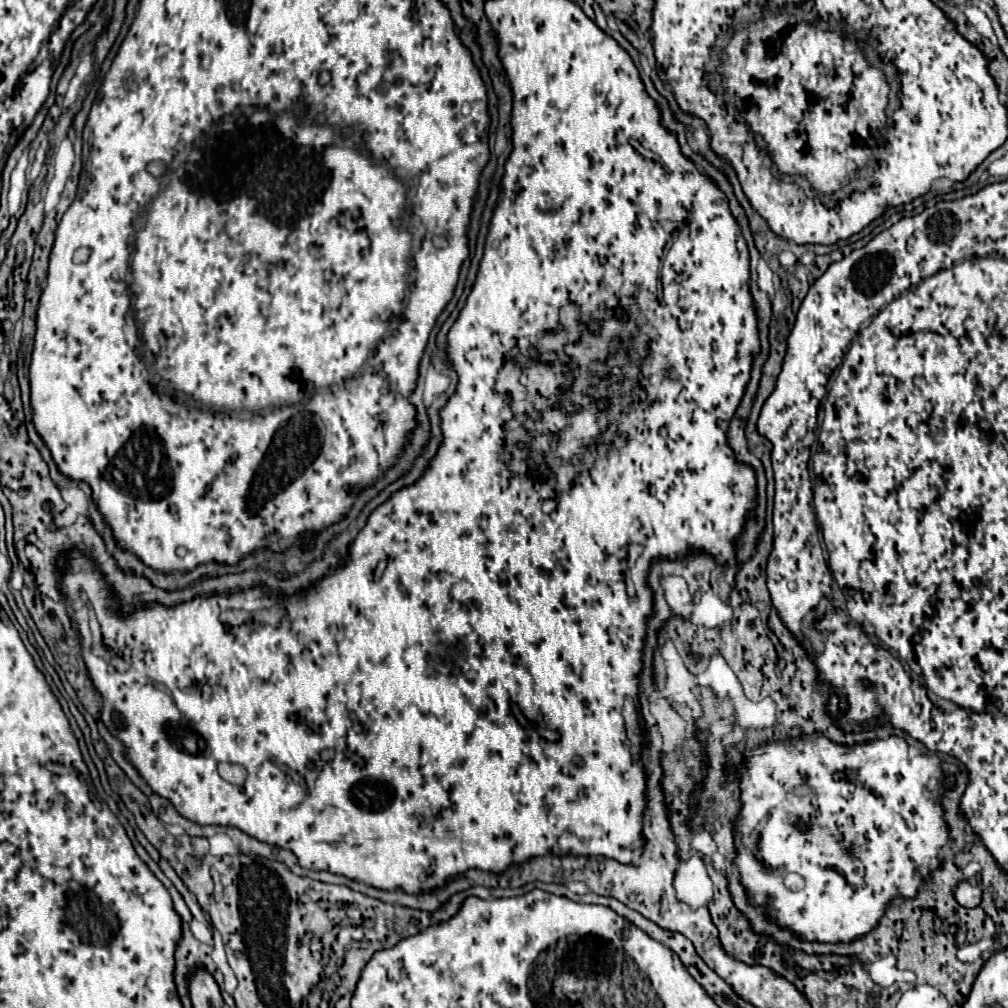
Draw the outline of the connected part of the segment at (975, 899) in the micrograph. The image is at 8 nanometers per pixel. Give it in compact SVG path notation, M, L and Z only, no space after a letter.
M958 882L956 890L954 890L954 898L964 908L976 908L982 902L982 888L972 886L968 882Z

